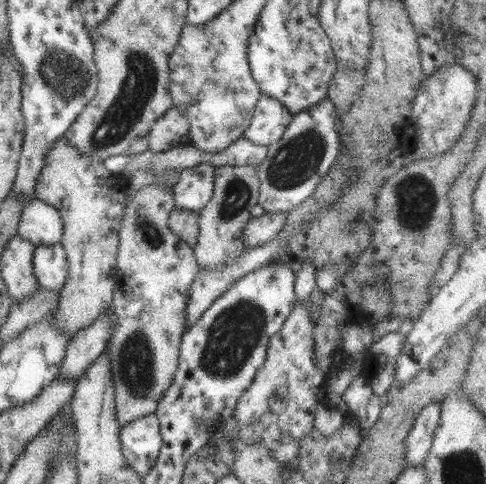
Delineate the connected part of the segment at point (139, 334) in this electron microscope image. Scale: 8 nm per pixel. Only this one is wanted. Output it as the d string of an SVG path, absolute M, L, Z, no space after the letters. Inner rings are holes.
M156 183L146 185L140 188L126 188L126 200L124 209L124 216L120 223L120 230L118 231L118 256L116 257L116 267L119 276L118 283L116 283L115 291L113 292L113 299L111 302L111 308L113 308L116 316L117 323L115 324L113 334L110 339L110 345L108 345L109 352L109 368L113 374L113 383L115 386L115 415L116 420L119 422L121 428L136 420L137 418L151 415L156 412L158 401L161 399L164 391L168 390L168 387L174 380L176 369L178 368L178 361L180 356L180 345L182 342L182 335L188 330L187 320L187 302L189 299L189 290L192 286L193 280L196 274L198 274L198 264L196 262L193 249L190 248L185 242L182 242L178 236L176 236L168 226L169 212L172 212L175 207L174 195L168 187L161 187Z

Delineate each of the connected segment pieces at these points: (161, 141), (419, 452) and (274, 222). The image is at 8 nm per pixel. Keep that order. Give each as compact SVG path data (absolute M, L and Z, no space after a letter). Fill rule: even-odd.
M169 108L152 126L148 134L149 149L155 153L190 144L189 123L177 108Z
M437 400L425 406L415 418L414 424L405 440L404 458L407 466L422 465L432 446L434 431L440 420L442 401Z
M288 212L264 213L259 217L252 217L241 236L246 246L255 247L272 240L285 225Z

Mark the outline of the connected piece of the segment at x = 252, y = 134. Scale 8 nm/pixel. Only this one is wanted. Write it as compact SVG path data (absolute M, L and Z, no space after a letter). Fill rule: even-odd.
M262 94L255 104L252 122L244 132L244 138L252 144L268 146L282 138L293 115L280 100Z

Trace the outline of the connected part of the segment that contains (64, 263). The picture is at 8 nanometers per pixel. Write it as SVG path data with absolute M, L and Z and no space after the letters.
M62 243L35 246L34 276L39 286L60 292L68 278L68 260Z

